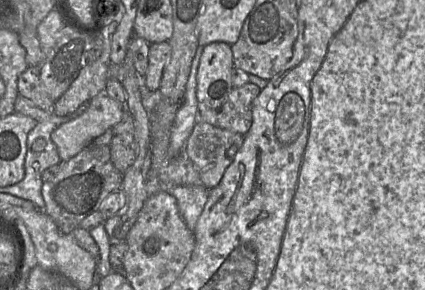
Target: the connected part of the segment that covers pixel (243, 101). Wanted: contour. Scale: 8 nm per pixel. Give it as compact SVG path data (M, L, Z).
M248 82L234 87L218 109L201 109L198 121L245 136L252 125L252 103L261 89Z

